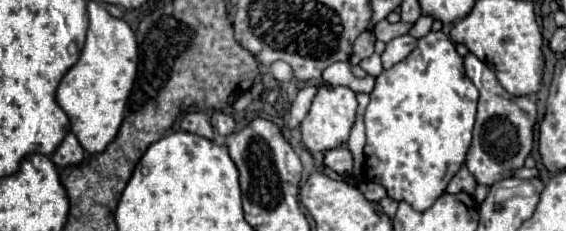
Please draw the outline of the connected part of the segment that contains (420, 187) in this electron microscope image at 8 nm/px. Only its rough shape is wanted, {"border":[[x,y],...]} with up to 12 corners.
{"border":[[431,30],[375,78],[365,178],[427,210],[479,92]]}

